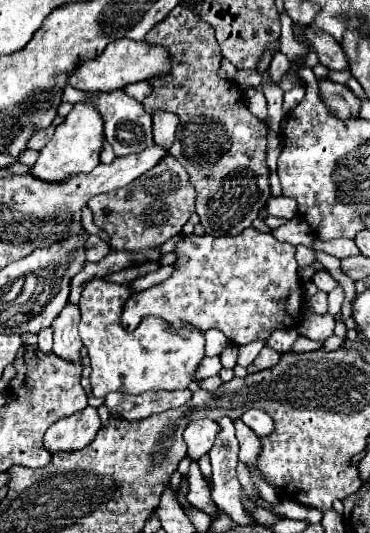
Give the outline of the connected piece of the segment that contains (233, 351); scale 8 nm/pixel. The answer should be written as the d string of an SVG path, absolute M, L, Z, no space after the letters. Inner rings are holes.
M234 344L228 345L220 355L221 364L224 368L233 369L237 364L238 347Z

